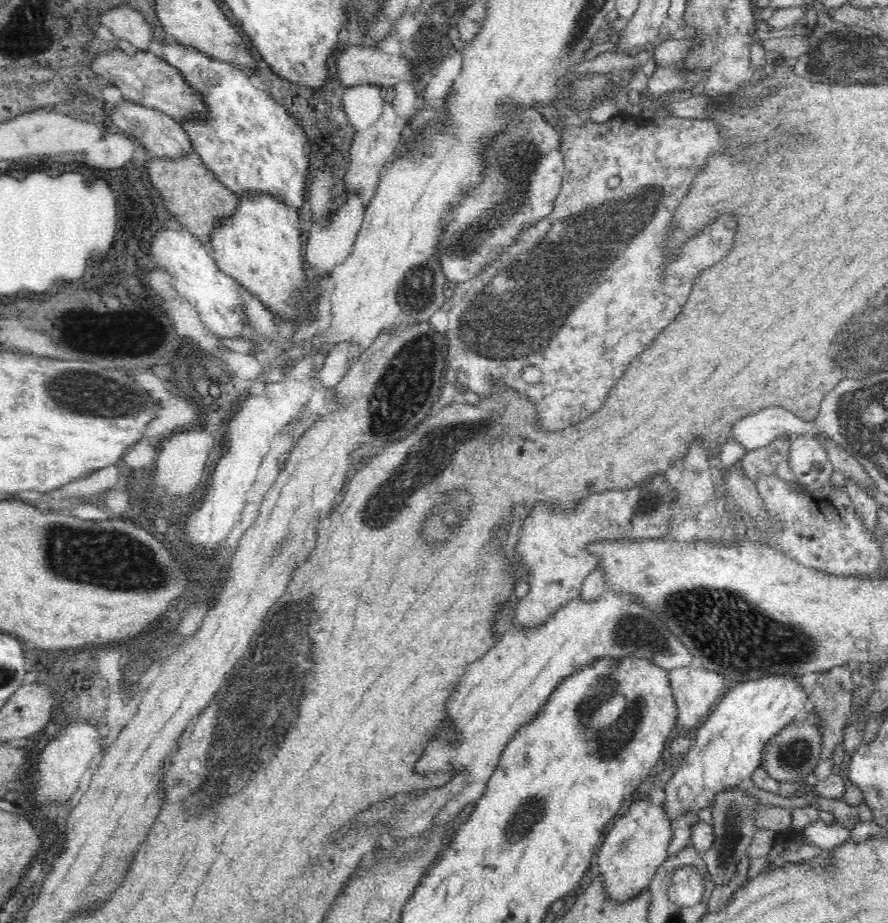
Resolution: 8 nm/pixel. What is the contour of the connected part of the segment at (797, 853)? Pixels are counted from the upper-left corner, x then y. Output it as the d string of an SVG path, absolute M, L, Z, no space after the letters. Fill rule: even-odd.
M781 837L768 854L770 867L764 868L762 873L771 871L773 867L782 867L788 863L805 863L812 859L829 859L833 855L832 850L816 848L811 844L802 844L801 839Z

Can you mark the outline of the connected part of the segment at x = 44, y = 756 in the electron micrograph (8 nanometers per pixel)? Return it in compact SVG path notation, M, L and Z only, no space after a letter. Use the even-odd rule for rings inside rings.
M70 722L66 726L66 732L60 734L58 738L54 738L38 756L36 760L36 768L34 768L34 780L36 780L36 804L44 804L44 802L60 802L64 803L72 798L72 794L76 792L84 772L88 770L90 762L93 758L101 753L103 741L101 741L99 729L84 722Z

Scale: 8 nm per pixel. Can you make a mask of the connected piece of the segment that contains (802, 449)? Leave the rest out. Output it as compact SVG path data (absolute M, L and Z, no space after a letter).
M798 436L791 441L787 460L795 478L814 493L831 484L833 464L828 458L826 447L818 439Z

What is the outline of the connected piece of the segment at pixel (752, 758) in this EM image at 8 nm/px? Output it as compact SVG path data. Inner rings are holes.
M770 674L762 676L758 681L730 684L726 696L706 717L706 722L699 726L696 744L685 757L676 762L676 772L664 787L665 799L662 803L668 819L674 822L687 814L697 814L702 808L711 807L714 796L726 788L739 786L747 789L755 786L753 774L761 765L763 751L770 738L790 724L802 709L809 707L809 704L808 695L804 693L800 679L791 674Z

